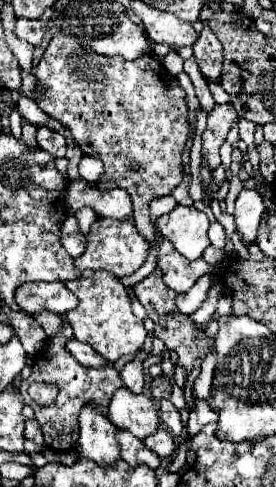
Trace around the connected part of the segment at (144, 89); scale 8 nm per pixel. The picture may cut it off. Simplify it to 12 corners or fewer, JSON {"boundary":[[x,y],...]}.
{"boundary":[[54,32],[40,110],[122,188],[176,292],[210,272],[150,216],[182,182],[186,92],[158,58]]}

